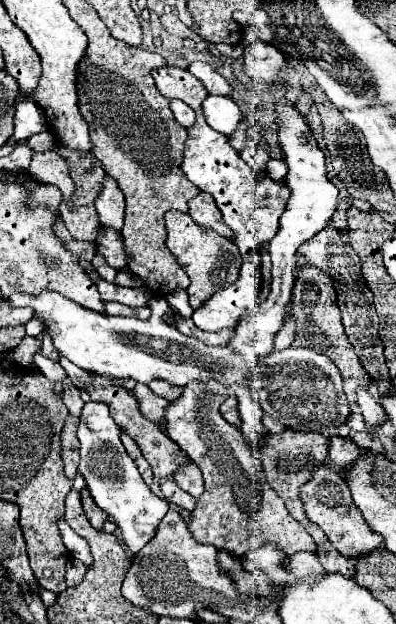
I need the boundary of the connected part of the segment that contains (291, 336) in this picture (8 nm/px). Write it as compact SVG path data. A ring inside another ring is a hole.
M291 314L285 316L283 320L283 328L275 334L275 342L273 348L275 350L285 350L295 342L295 318Z

